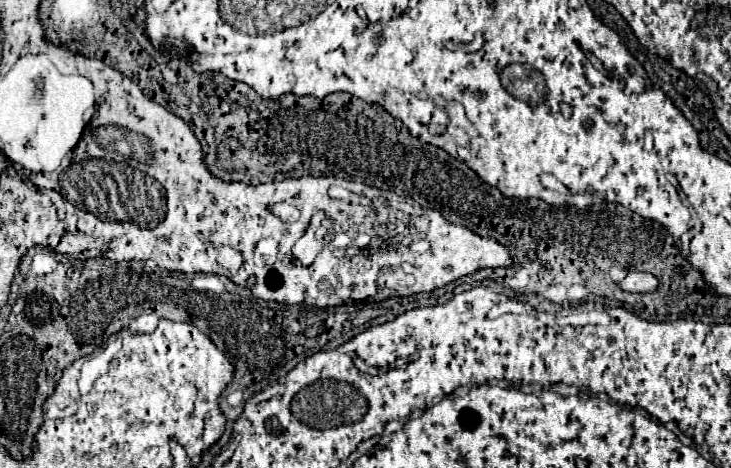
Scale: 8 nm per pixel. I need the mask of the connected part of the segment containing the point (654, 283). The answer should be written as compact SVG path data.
M631 272L617 283L617 285L626 292L647 293L653 292L658 287L658 280L655 276L647 272Z

